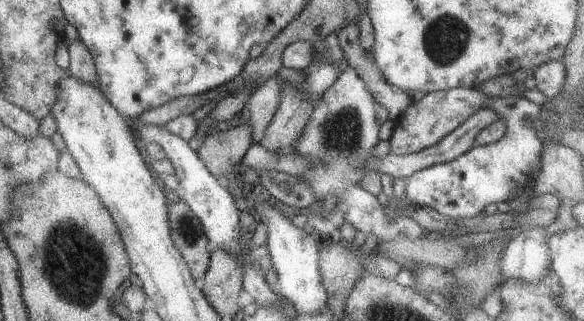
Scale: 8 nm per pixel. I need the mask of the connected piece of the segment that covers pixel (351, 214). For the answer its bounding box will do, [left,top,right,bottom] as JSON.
[291,65,390,239]

